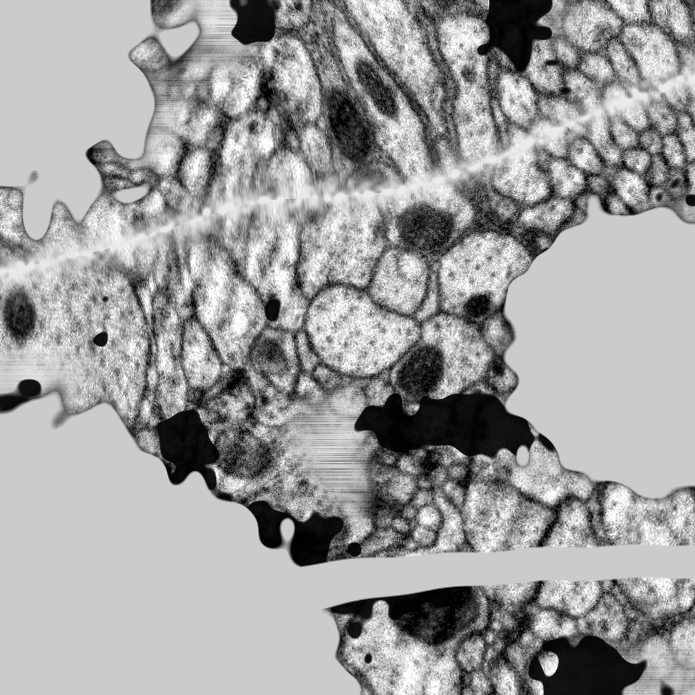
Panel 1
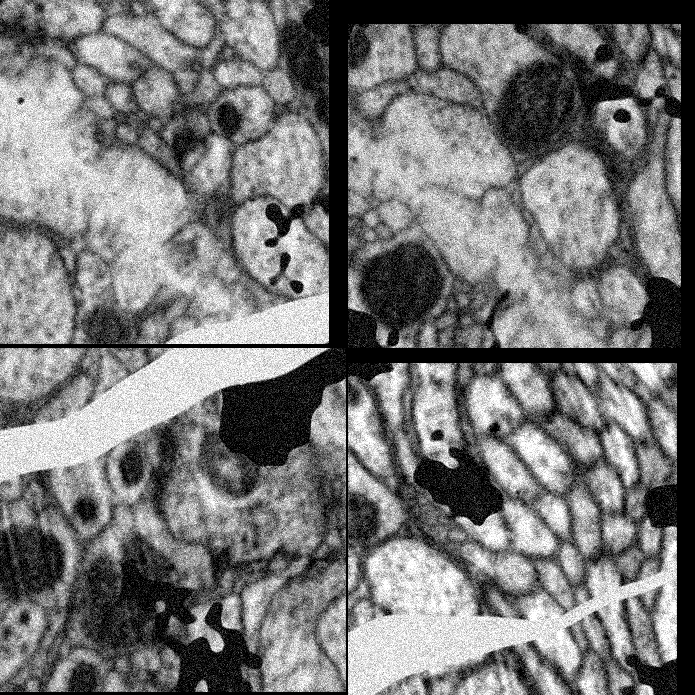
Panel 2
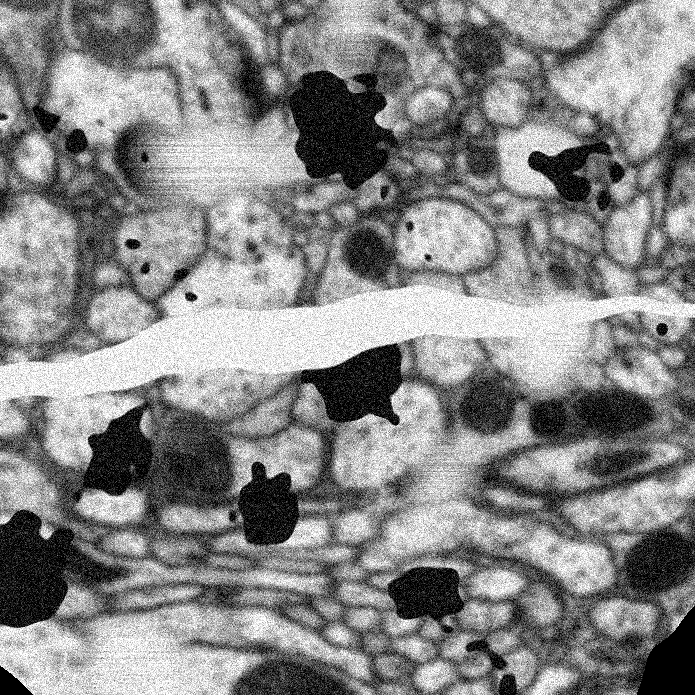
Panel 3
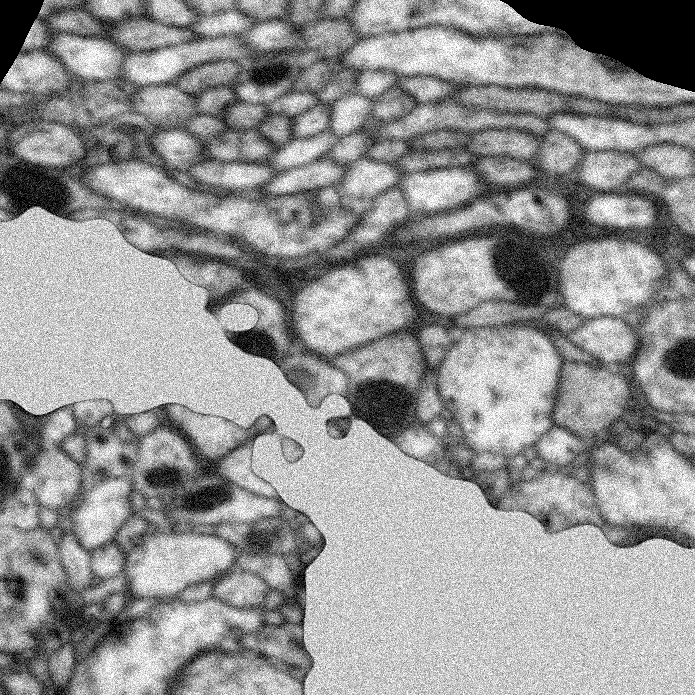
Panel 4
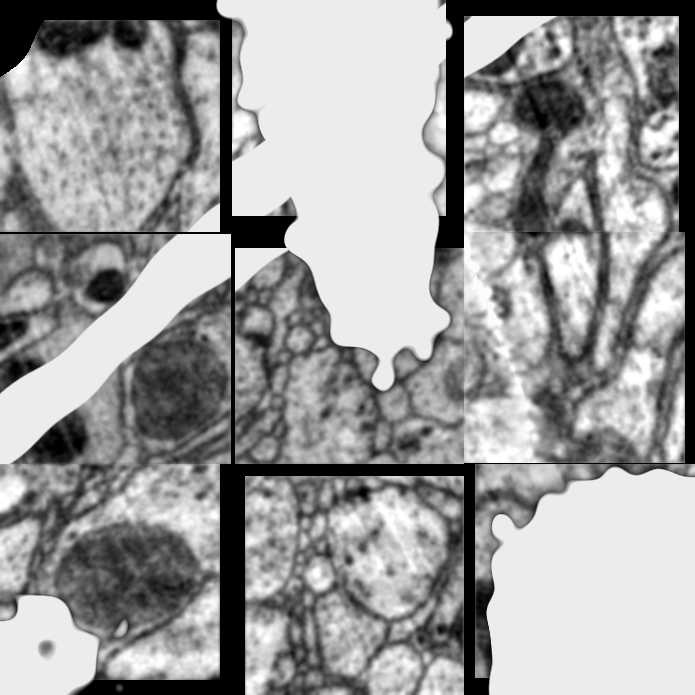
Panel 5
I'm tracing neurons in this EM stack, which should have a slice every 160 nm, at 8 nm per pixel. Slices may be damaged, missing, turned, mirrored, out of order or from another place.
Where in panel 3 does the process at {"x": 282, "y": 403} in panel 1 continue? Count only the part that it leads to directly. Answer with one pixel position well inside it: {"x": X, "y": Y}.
{"x": 431, "y": 104}

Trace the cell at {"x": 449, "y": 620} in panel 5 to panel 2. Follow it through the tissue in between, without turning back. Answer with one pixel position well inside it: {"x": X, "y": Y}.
{"x": 447, "y": 84}

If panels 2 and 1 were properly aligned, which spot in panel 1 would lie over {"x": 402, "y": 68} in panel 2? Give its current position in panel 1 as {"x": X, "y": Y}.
{"x": 478, "y": 371}

